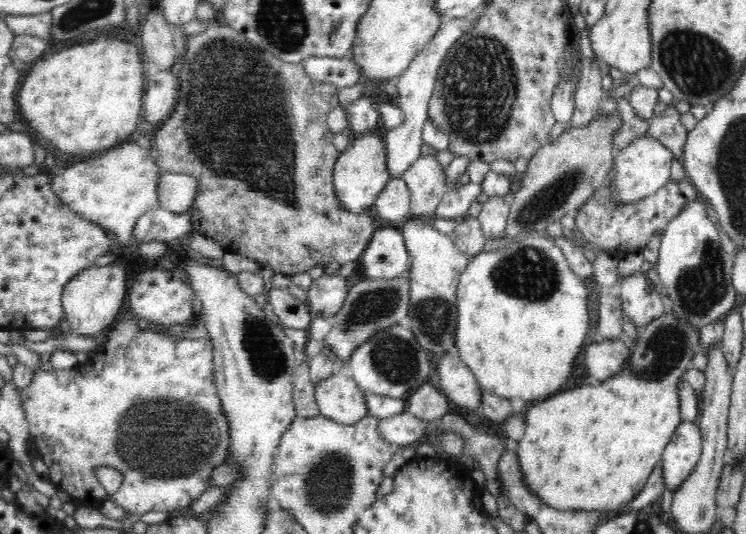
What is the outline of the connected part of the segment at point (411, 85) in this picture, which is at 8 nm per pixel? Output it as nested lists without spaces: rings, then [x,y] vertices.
[[[466,17],[443,20],[440,29],[428,42],[428,45],[410,62],[406,71],[396,79],[398,87],[398,99],[394,104],[398,105],[404,112],[404,122],[395,129],[387,129],[386,135],[386,156],[387,166],[391,178],[403,178],[404,172],[412,166],[416,159],[420,158],[420,147],[422,146],[422,128],[428,120],[428,102],[431,100],[433,88],[435,87],[436,76],[440,66],[444,63],[450,48],[469,32],[476,24],[477,18],[467,20]]]

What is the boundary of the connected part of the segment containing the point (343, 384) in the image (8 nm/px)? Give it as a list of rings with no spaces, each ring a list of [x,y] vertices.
[[[347,372],[320,380],[314,396],[321,414],[340,424],[356,424],[369,414],[364,391]]]

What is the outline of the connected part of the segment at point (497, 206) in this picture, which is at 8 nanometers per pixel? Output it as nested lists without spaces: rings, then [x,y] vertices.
[[[502,196],[489,197],[483,204],[477,219],[487,239],[504,238],[509,210],[510,205],[505,202]]]

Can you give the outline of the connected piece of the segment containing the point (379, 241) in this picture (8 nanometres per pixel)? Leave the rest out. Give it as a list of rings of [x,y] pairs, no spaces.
[[[386,226],[378,229],[360,256],[359,269],[368,278],[391,279],[410,264],[410,253],[400,230]]]

